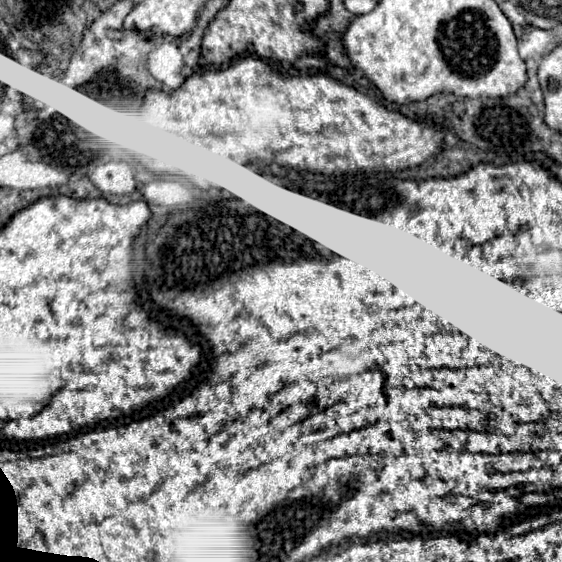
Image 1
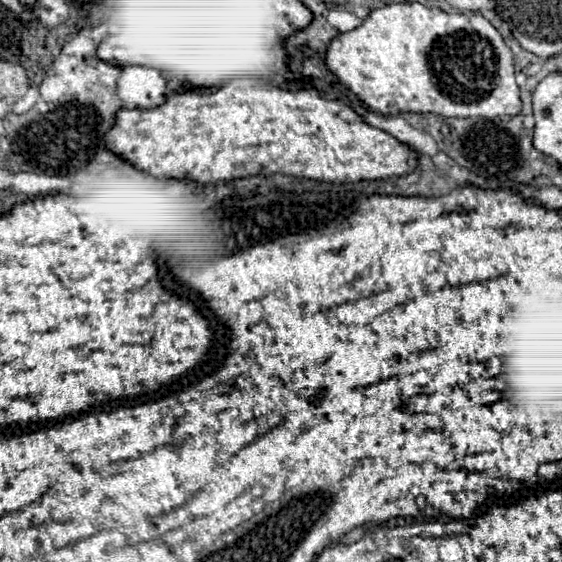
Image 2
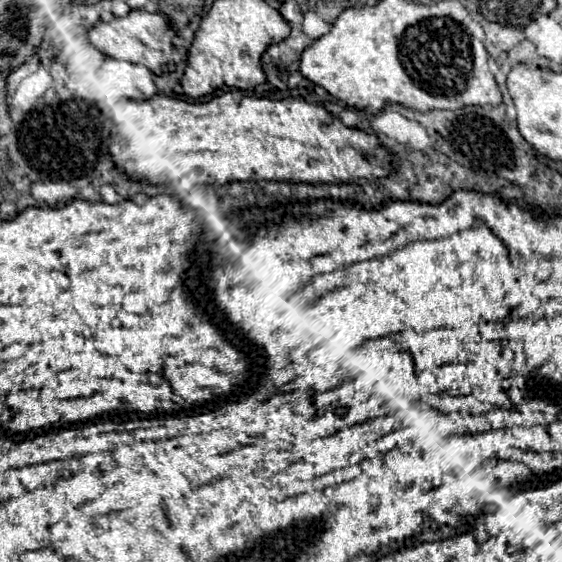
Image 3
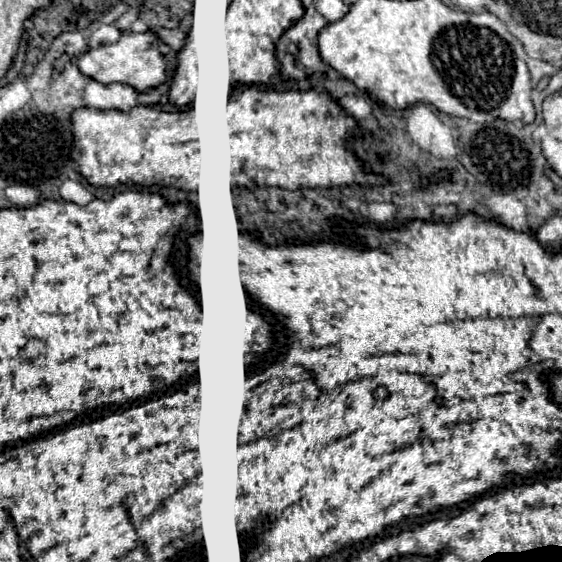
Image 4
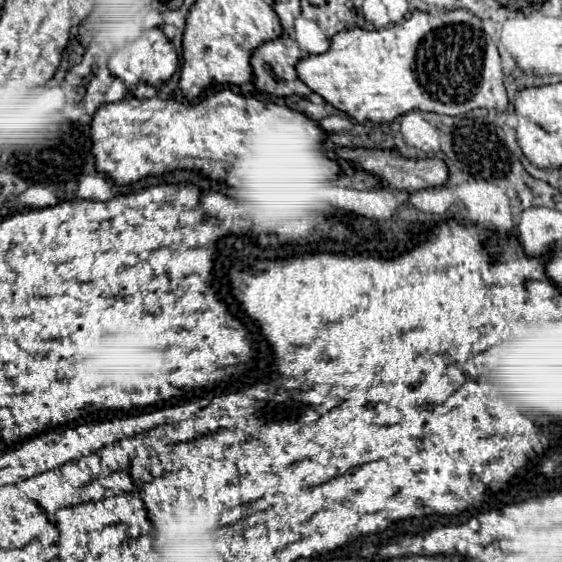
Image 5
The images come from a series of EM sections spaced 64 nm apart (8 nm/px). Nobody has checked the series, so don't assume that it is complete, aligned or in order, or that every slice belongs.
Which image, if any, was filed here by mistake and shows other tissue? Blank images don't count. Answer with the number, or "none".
none

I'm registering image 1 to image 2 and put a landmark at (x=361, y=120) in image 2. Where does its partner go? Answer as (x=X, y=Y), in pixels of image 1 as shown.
(x=371, y=110)

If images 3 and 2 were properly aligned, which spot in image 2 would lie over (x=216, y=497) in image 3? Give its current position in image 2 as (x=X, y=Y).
(x=205, y=498)

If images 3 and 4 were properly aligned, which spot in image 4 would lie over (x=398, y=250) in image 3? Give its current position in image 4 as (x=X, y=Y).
(x=411, y=260)

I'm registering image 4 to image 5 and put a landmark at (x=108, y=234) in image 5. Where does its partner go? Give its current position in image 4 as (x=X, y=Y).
(x=91, y=236)

